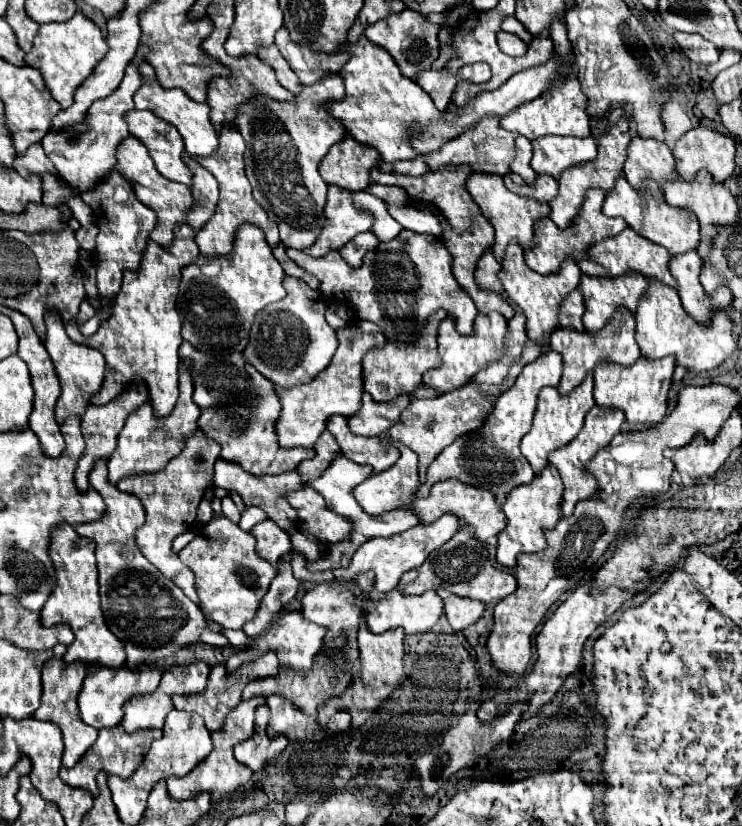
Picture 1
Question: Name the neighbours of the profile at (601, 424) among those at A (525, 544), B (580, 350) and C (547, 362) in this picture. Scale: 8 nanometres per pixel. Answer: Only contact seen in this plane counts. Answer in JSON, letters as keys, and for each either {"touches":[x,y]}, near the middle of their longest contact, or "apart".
{"A":{"touches":[562,485]},"B":"apart","C":"apart"}

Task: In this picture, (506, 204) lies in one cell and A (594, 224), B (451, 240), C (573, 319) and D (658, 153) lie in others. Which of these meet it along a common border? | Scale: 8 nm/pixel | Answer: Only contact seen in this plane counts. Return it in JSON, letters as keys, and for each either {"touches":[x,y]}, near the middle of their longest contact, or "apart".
{"A":{"touches":[533,231]},"B":{"touches":[479,210]},"C":"apart","D":"apart"}

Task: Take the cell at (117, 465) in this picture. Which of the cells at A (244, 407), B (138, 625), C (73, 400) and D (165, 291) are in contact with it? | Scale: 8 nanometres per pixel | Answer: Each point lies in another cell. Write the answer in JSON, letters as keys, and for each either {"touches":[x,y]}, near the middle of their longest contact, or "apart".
{"A":{"touches":[198,418]},"B":{"touches":[107,474]},"C":"apart","D":{"touches":[176,398]}}

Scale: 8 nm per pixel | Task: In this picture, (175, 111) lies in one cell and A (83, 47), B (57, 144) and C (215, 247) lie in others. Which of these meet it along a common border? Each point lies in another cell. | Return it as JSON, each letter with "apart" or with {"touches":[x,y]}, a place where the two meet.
{"A":"apart","B":{"touches":[141,81]},"C":{"touches":[214,150]}}

